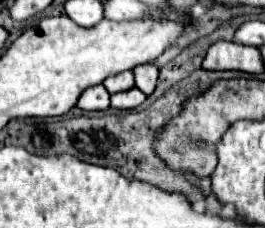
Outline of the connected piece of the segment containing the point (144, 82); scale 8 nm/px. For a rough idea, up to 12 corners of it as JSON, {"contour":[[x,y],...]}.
{"contour":[[140,64],[134,70],[136,88],[150,96],[156,88],[158,68]]}

